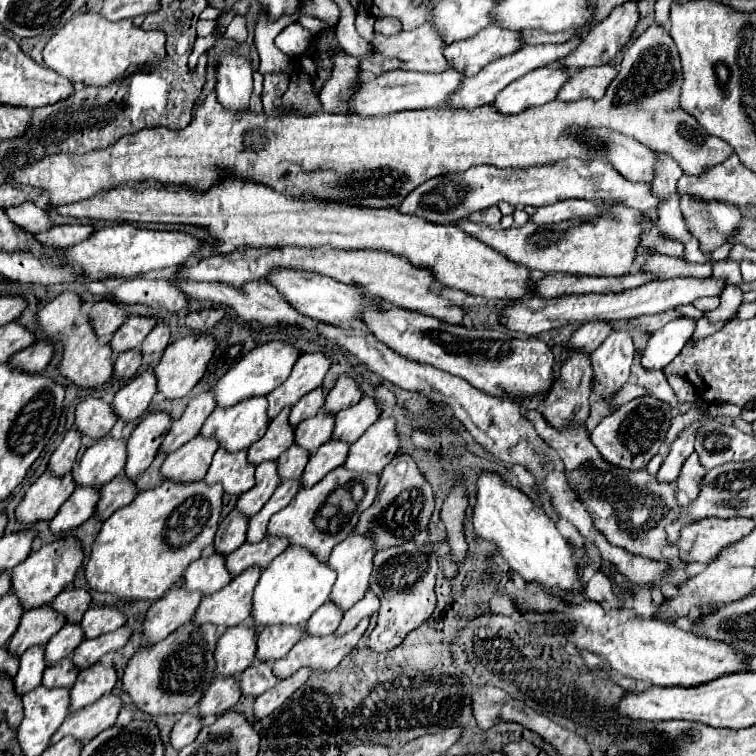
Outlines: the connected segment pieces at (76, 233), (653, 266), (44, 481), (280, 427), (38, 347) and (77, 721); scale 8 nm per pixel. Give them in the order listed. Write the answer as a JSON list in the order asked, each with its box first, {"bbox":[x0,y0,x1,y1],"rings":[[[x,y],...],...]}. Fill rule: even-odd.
[{"bbox":[35,224,93,248],"rings":[[[63,224],[63,226],[53,226],[47,232],[41,232],[35,236],[41,244],[51,244],[53,248],[69,248],[73,244],[83,242],[93,234],[93,226],[83,226],[83,224]]]},{"bbox":[643,254,715,280],"rings":[[[655,254],[655,256],[651,256],[651,258],[643,264],[643,268],[645,268],[645,272],[655,272],[659,280],[681,276],[706,278],[712,275],[713,264],[715,264],[715,261],[705,264],[689,263],[678,258],[669,258],[669,256]]]},{"bbox":[17,472,75,524],"rings":[[[45,472],[25,494],[17,508],[17,520],[23,524],[35,524],[39,520],[51,520],[61,504],[73,494],[75,482],[71,474],[57,478]]]},{"bbox":[249,408,295,464],"rings":[[[283,408],[279,416],[273,418],[269,424],[265,436],[251,444],[249,448],[249,462],[251,464],[261,464],[265,460],[277,460],[291,444],[295,436],[295,428],[289,424],[289,412],[291,408]]]},{"bbox":[11,340,55,372],"rings":[[[37,340],[33,346],[21,350],[19,354],[11,356],[11,364],[21,368],[23,372],[43,372],[55,354],[55,346],[49,340]]]},{"bbox":[51,694,123,744],"rings":[[[105,694],[95,704],[71,712],[65,718],[63,726],[51,738],[51,744],[59,742],[63,736],[73,736],[77,740],[91,740],[91,738],[95,738],[107,726],[115,724],[115,718],[117,718],[121,706],[123,706],[121,696]]]}]

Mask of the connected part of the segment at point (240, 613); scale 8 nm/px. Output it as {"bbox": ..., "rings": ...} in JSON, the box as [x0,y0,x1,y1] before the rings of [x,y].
{"bbox":[193,568,261,630],"rings":[[[247,568],[233,578],[231,584],[221,588],[217,594],[205,596],[193,616],[195,624],[211,622],[221,630],[237,626],[251,616],[251,594],[259,582],[261,568]]]}

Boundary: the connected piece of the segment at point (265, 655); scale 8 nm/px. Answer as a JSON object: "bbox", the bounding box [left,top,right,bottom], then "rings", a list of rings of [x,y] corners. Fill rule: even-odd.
{"bbox":[257,626,305,662],"rings":[[[279,626],[279,628],[265,628],[259,634],[259,648],[257,648],[257,658],[261,662],[275,662],[283,658],[301,638],[305,636],[303,626]]]}

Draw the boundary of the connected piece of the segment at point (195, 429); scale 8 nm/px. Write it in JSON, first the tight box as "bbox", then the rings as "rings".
{"bbox":[161,390,215,452],"rings":[[[205,390],[197,396],[193,396],[187,404],[187,410],[183,412],[183,416],[179,420],[173,422],[167,438],[163,440],[161,450],[165,452],[173,452],[179,446],[187,444],[191,438],[195,438],[203,426],[203,422],[207,420],[207,416],[215,410],[215,394],[213,390]]]}

